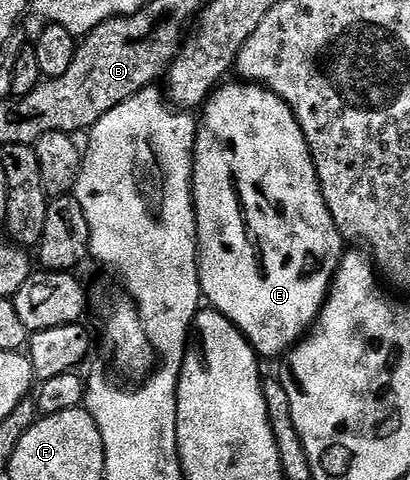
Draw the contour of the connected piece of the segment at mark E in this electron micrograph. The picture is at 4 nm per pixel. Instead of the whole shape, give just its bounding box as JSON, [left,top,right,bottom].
[193,82,343,360]

